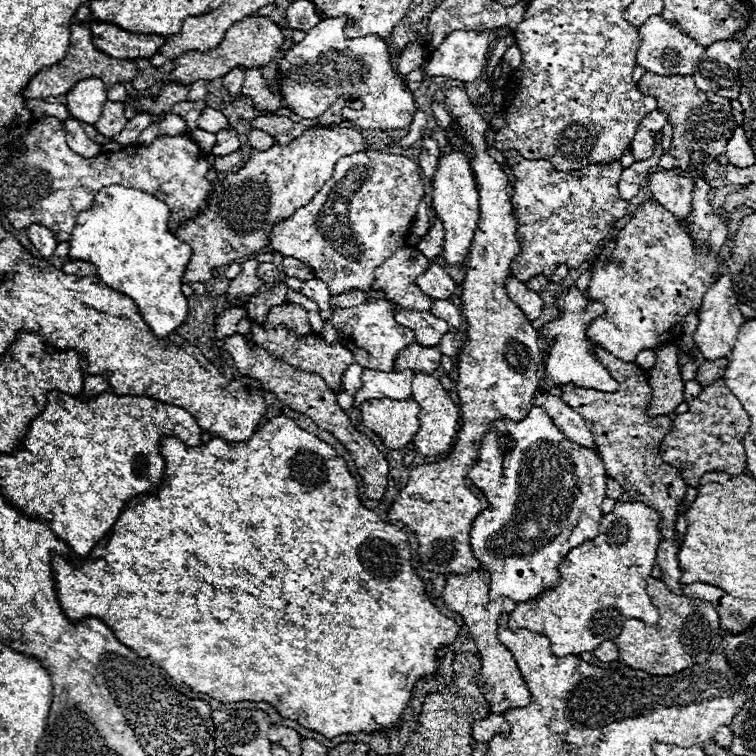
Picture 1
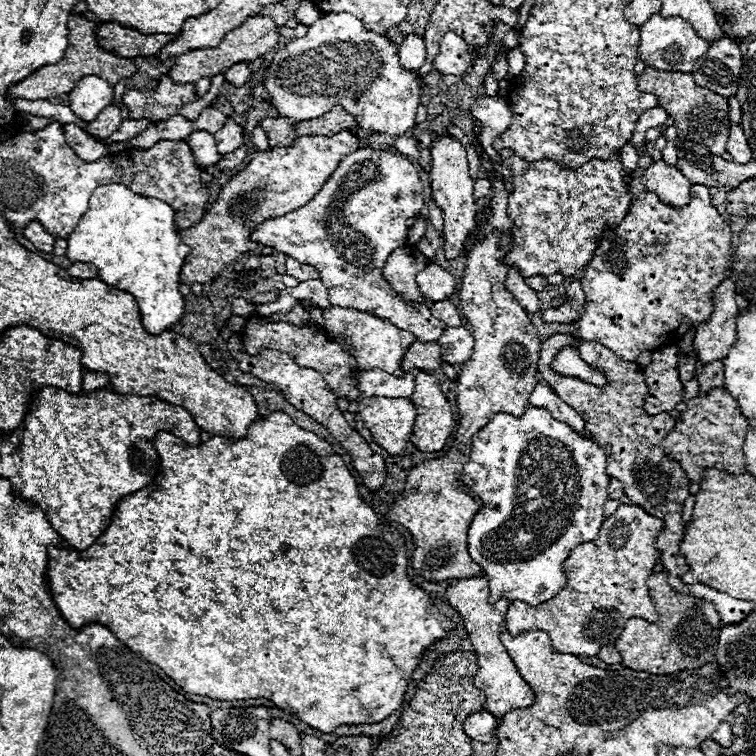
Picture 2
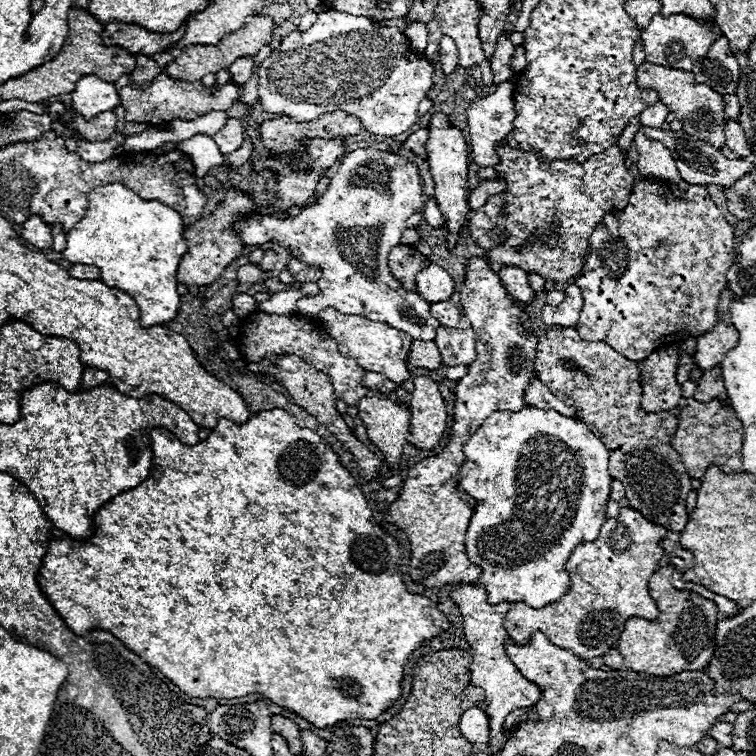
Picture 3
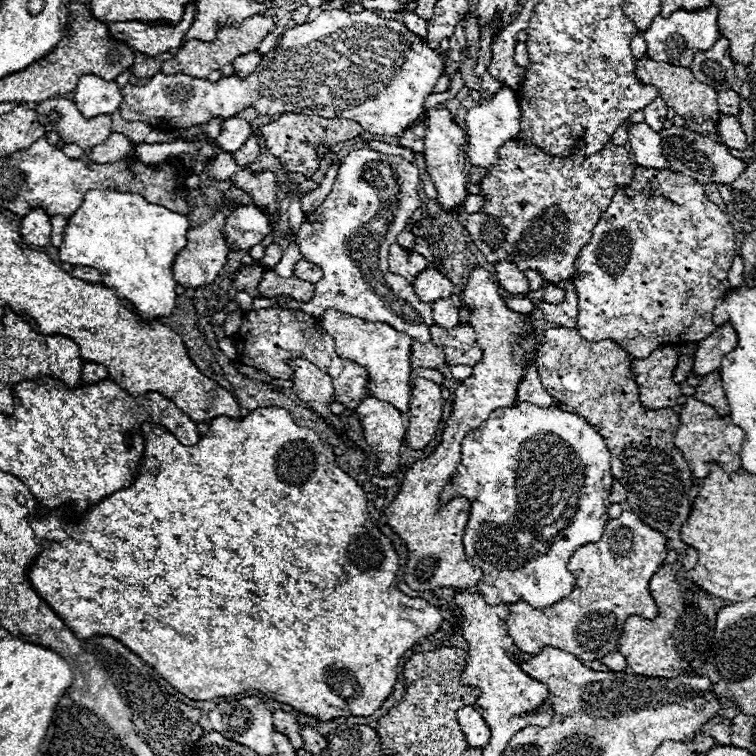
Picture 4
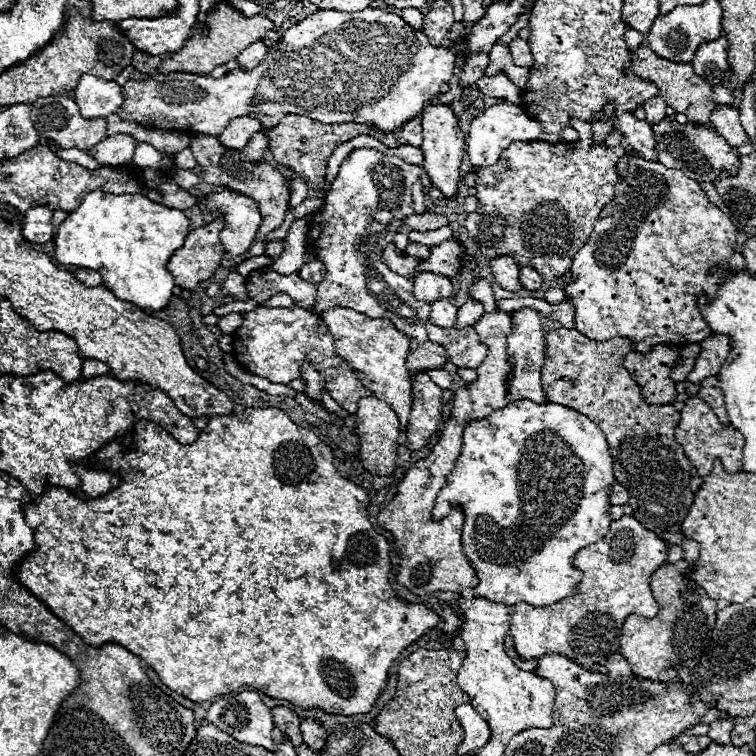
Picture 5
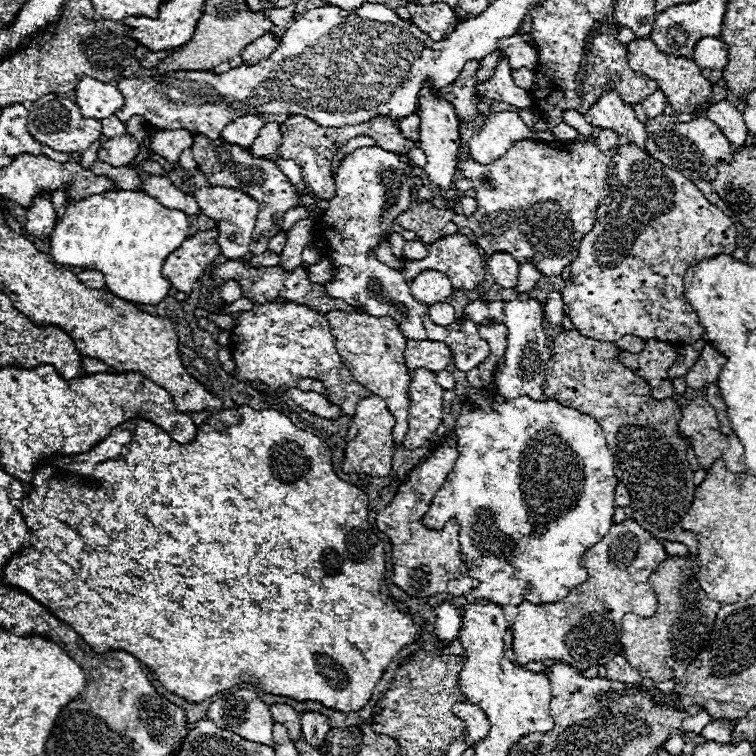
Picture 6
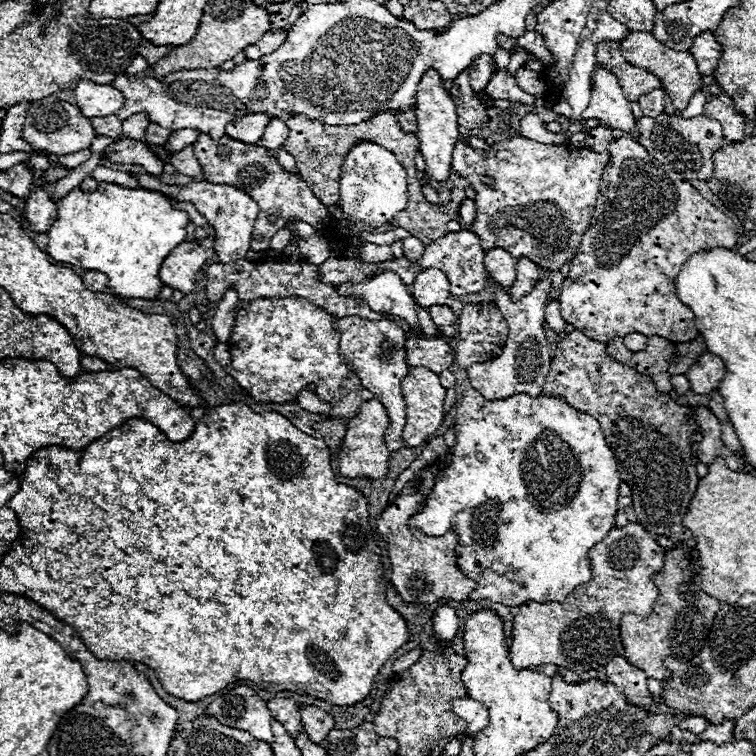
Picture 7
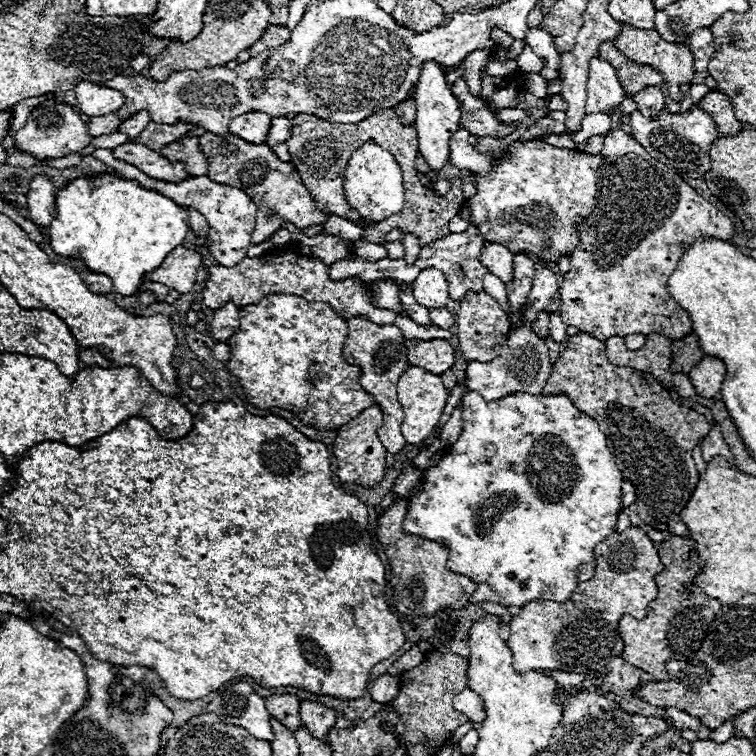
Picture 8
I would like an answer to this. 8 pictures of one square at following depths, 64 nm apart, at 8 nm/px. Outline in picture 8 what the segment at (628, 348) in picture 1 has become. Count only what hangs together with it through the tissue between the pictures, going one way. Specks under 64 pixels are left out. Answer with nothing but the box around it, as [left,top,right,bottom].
[560,130,732,340]

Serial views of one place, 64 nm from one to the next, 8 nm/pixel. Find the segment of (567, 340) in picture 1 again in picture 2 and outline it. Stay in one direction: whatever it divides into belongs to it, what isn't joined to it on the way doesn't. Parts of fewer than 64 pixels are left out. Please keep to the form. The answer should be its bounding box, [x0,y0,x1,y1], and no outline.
[552,346,606,386]

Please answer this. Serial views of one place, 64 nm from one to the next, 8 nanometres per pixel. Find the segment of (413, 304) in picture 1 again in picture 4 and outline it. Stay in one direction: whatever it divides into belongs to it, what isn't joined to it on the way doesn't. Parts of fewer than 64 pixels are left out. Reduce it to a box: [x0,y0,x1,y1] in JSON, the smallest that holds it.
[388,244,430,284]

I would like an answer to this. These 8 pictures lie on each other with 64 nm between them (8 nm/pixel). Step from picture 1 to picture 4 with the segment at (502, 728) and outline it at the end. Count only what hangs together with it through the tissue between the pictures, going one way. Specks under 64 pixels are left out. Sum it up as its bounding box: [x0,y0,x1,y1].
[456,706,490,748]

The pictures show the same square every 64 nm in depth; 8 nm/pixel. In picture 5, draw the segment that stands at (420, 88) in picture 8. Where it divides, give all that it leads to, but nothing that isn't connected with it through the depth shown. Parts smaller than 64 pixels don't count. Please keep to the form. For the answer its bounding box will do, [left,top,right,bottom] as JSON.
[420,104,464,198]

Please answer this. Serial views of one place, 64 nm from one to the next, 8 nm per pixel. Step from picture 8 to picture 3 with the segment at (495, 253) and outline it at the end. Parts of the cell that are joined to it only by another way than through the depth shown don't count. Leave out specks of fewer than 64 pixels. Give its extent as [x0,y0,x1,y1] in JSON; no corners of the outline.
[498,266,534,304]

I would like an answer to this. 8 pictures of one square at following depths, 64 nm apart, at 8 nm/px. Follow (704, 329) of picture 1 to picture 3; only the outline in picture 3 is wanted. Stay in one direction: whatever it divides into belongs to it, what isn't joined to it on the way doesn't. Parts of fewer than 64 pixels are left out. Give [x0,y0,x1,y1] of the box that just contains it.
[696,288,738,370]

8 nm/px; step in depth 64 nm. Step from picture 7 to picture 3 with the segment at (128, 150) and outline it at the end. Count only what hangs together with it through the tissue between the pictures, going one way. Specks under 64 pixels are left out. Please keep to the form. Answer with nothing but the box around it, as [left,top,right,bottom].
[78,134,124,162]

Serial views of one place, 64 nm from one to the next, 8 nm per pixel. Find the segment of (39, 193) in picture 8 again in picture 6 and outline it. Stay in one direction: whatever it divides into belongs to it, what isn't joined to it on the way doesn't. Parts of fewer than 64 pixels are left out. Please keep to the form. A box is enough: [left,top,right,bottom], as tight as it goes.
[26,196,56,238]

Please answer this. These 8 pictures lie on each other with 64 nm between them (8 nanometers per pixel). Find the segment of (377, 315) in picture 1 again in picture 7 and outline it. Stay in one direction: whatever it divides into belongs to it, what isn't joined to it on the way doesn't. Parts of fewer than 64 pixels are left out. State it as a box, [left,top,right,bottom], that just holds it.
[336,316,408,450]

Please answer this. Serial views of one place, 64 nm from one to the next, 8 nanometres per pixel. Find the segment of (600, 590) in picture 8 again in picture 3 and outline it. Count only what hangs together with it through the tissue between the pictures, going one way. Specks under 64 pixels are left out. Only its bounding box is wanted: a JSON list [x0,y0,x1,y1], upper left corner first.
[504,508,666,660]

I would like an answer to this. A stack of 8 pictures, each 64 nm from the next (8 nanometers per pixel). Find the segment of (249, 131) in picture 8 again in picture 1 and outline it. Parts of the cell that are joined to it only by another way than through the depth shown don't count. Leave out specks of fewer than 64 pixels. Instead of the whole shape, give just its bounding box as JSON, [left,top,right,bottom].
[214,126,240,156]

